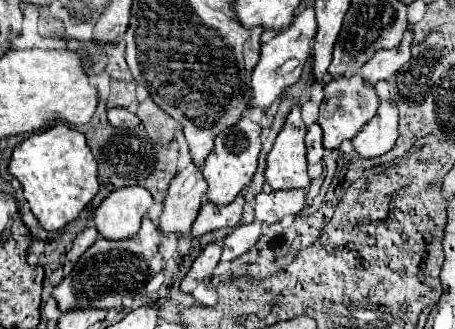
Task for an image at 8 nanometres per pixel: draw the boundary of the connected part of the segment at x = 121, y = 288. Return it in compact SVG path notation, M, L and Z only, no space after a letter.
M142 218L142 228L138 234L126 240L108 240L98 236L98 240L90 246L88 252L82 254L72 274L66 276L56 288L54 298L60 310L72 310L76 306L92 306L96 308L96 300L122 300L124 296L134 296L140 292L146 282L164 268L164 260L160 256L160 228L148 218Z

